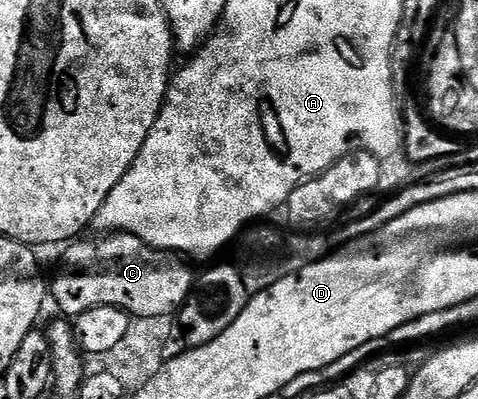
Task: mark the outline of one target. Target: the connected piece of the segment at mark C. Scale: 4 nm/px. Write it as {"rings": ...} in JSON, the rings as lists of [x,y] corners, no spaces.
{"rings":[[[114,232],[105,235],[100,240],[77,239],[67,245],[68,253],[64,260],[68,263],[68,272],[65,276],[60,276],[50,284],[50,296],[61,308],[63,315],[68,318],[75,318],[82,315],[86,310],[94,310],[98,306],[114,306],[128,313],[132,318],[155,318],[159,315],[172,316],[179,313],[181,306],[186,302],[186,298],[192,292],[194,275],[183,264],[175,252],[166,252],[152,248],[142,238],[125,232]]]}

